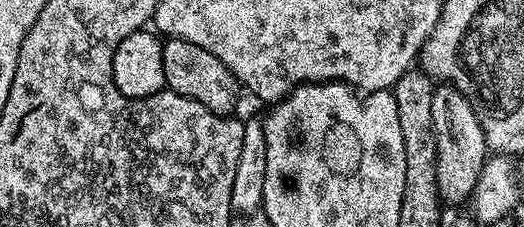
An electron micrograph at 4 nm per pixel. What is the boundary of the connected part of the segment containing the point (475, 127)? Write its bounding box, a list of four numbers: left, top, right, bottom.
[432,83,488,206]

